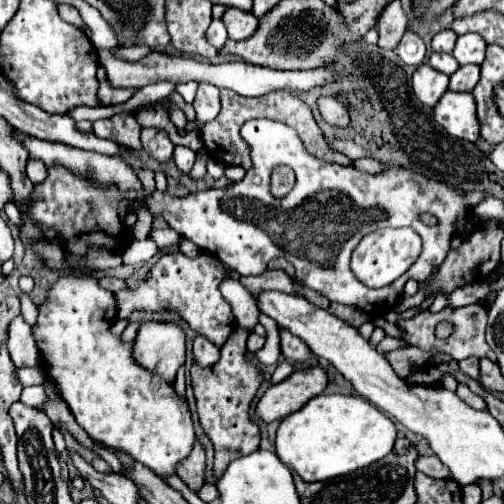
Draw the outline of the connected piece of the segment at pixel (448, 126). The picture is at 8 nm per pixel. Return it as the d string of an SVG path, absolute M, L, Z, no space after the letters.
M448 90L434 106L434 120L454 138L476 142L480 136L476 102L470 92Z

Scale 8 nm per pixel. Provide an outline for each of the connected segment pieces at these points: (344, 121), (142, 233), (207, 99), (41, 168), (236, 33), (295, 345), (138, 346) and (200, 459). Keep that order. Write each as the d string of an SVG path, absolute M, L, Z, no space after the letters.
M322 96L322 98L318 98L318 110L320 110L322 118L330 126L342 128L342 126L348 126L348 122L350 122L346 106L338 98L334 98L334 96Z
M142 205L137 212L138 221L132 227L134 229L130 229L133 240L147 238L151 231L153 216L147 211L147 208Z
M200 84L192 106L196 110L198 128L202 128L206 122L214 120L214 116L218 116L220 112L220 90L210 84Z
M28 158L26 174L32 180L32 184L40 184L46 178L46 166L44 166L44 162L36 160L36 158Z
M226 8L224 24L228 28L228 36L232 40L246 40L258 28L258 18L252 12L242 12L238 8Z
M282 330L280 332L280 342L282 342L282 354L290 360L290 362L306 362L312 358L312 352L306 348L306 344L302 344L302 340L298 340L294 334Z
M144 322L134 340L134 358L170 382L184 364L184 352L186 334L176 322Z
M196 440L190 456L176 464L176 474L186 482L190 490L198 492L206 482L204 472L206 472L206 452L204 452L204 446Z

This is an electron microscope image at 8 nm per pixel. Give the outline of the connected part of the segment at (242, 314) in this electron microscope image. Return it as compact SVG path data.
M220 284L220 292L230 302L238 324L250 332L258 324L258 316L260 316L260 310L252 294L242 284Z

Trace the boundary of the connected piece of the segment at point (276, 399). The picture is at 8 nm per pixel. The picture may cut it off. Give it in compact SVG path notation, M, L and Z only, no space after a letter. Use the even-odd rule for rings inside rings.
M320 366L302 368L284 382L274 384L260 398L256 412L264 422L274 422L298 412L310 398L322 394L328 386L328 374Z

